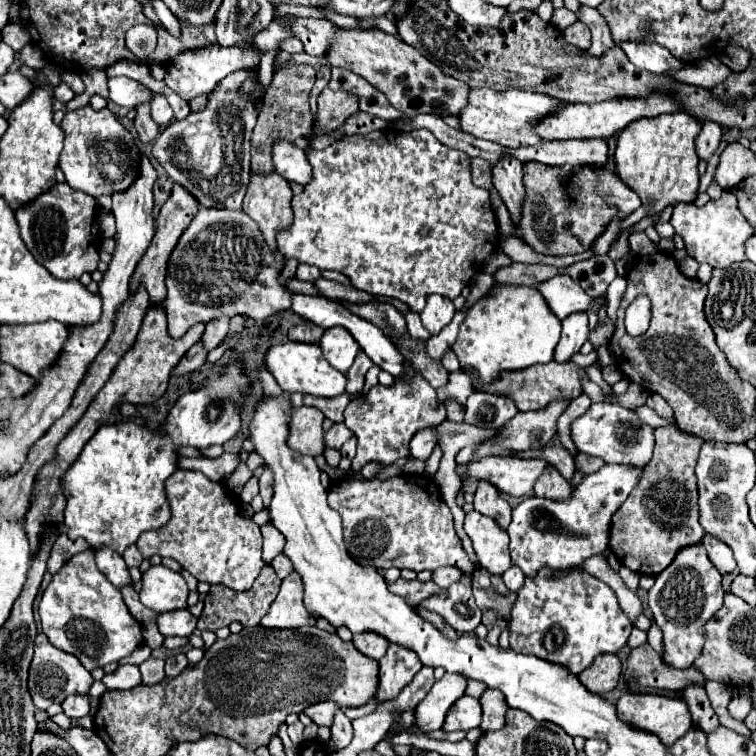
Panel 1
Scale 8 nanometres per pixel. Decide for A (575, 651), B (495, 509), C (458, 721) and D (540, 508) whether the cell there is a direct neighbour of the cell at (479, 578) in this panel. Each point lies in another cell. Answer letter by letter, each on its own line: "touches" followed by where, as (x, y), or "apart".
A: touches (510, 610)
B: apart
C: apart
D: apart

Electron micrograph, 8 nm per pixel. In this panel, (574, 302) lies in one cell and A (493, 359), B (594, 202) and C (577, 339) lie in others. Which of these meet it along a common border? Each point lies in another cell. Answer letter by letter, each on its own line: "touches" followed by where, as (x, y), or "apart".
A: touches (547, 304)
B: apart
C: touches (574, 311)

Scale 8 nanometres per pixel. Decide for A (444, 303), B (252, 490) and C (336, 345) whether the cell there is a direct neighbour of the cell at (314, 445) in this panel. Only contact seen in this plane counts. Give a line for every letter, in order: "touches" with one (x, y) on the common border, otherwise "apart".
A: apart
B: apart
C: apart

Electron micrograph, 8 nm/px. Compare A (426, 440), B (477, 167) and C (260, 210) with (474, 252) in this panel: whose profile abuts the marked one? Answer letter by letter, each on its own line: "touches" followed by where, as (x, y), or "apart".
A: apart
B: touches (472, 180)
C: touches (289, 227)

